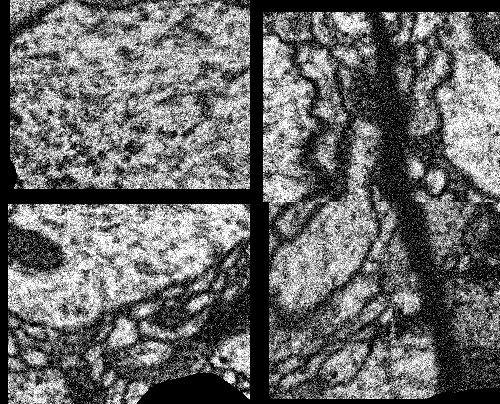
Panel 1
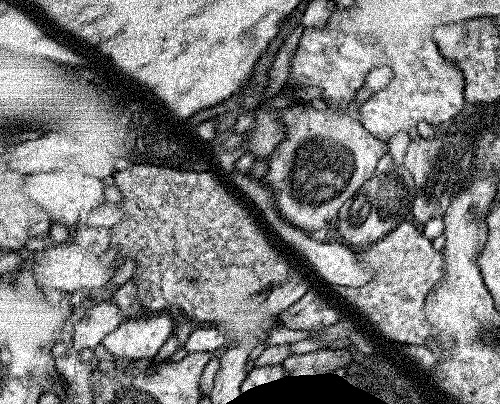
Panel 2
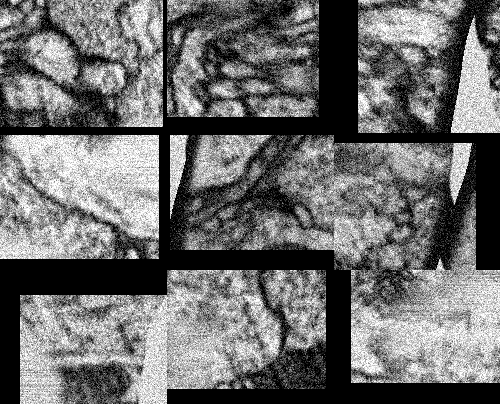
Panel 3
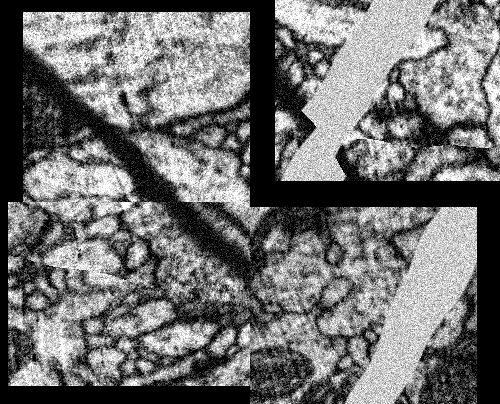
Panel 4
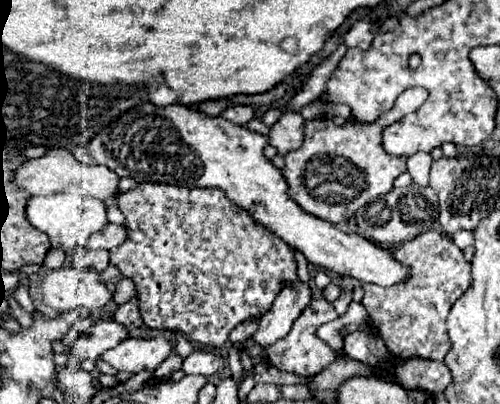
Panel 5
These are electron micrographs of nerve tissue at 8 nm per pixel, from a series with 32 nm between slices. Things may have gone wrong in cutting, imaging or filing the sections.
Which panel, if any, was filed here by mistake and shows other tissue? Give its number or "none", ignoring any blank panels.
1

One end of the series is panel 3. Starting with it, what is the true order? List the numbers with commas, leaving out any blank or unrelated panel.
3, 2, 5, 4

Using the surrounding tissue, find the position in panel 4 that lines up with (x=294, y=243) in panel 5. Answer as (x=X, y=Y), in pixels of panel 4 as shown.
(x=281, y=26)

